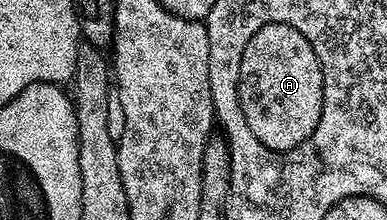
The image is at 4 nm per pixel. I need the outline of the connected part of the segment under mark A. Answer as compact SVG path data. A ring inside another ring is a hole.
M271 23L251 37L241 57L237 82L248 128L273 152L290 151L314 132L325 100L322 67L307 37L286 23Z

